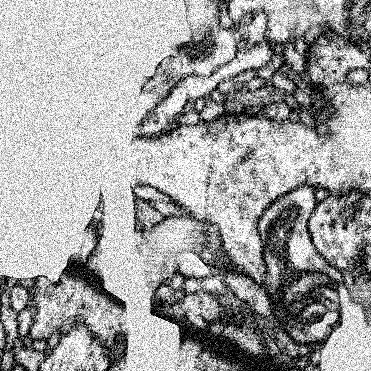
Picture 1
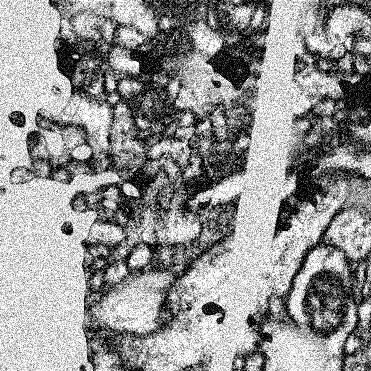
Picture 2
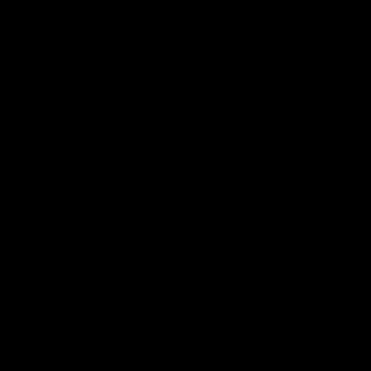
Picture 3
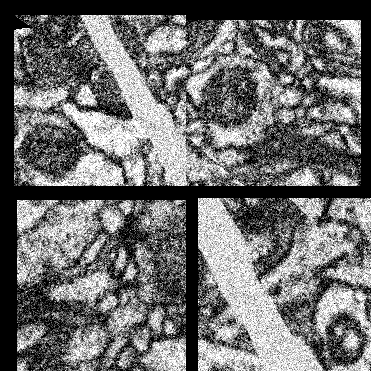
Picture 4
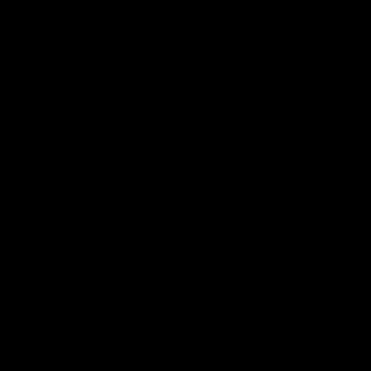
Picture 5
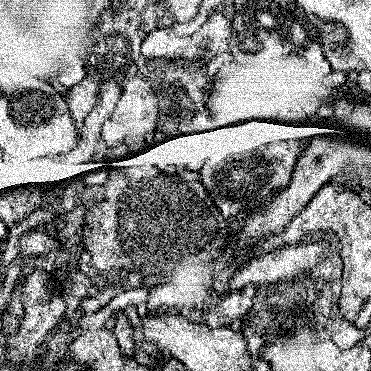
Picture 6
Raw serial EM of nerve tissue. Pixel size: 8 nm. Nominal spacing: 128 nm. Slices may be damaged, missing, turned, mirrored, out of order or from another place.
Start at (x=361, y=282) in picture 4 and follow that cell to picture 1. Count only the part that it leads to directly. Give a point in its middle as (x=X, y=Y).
(x=343, y=229)

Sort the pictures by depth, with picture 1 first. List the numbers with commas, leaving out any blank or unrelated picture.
1, 2, 4, 6

